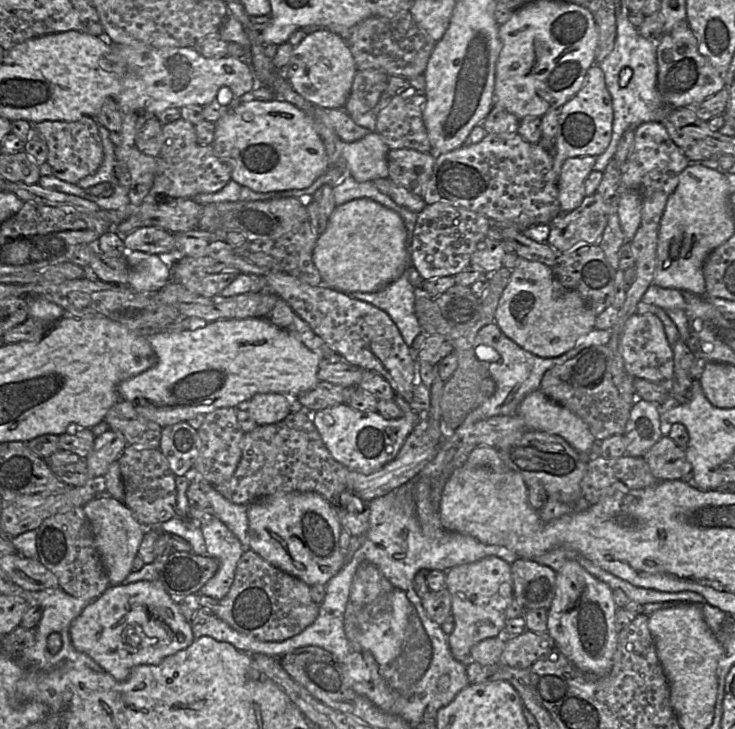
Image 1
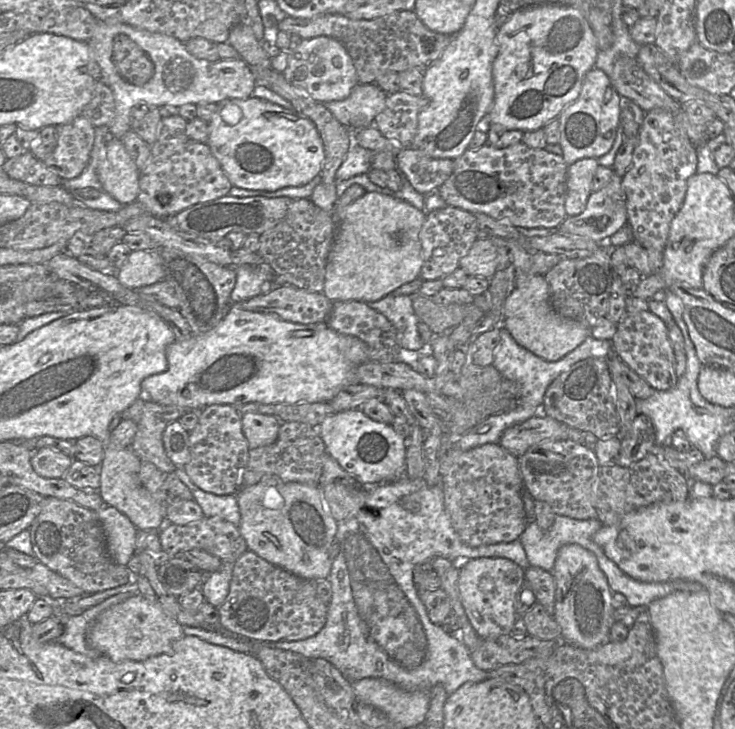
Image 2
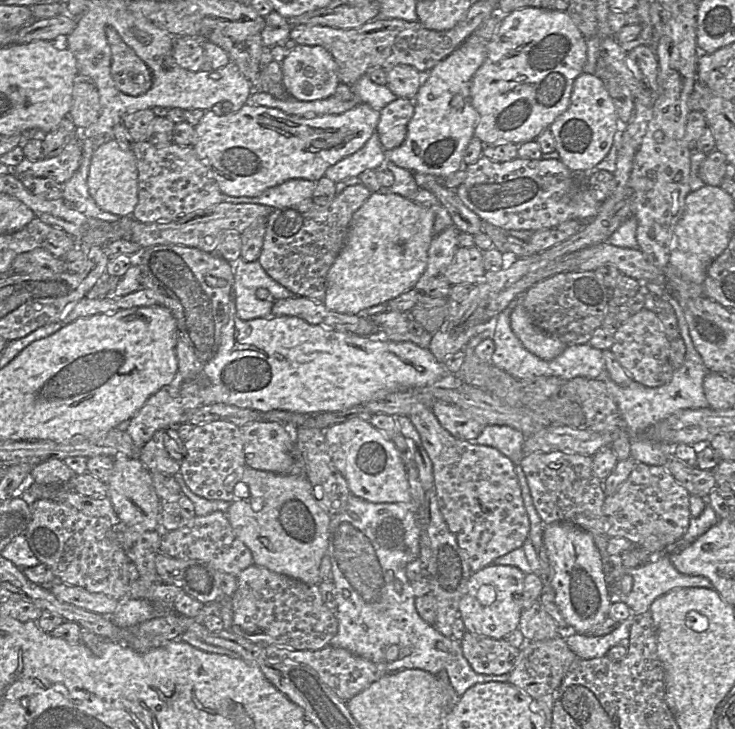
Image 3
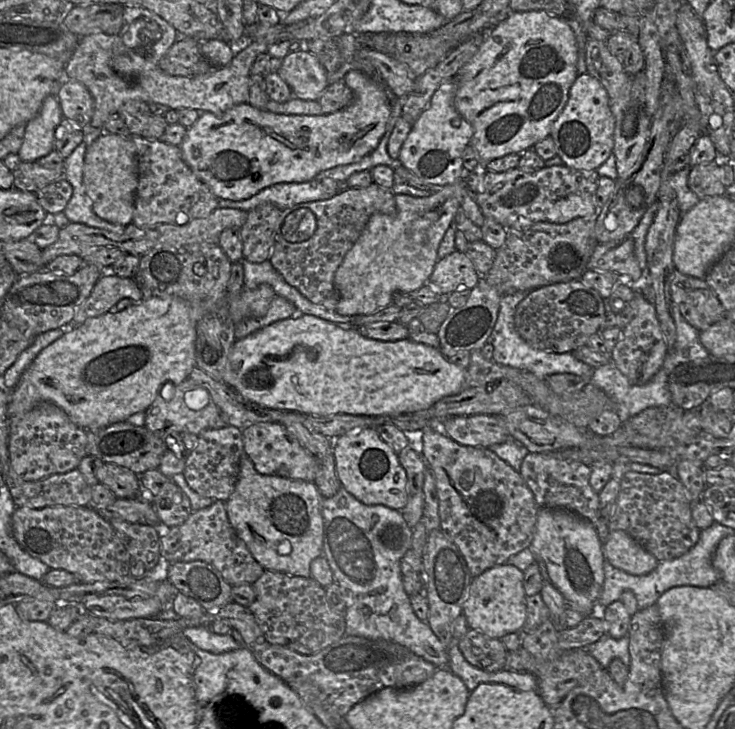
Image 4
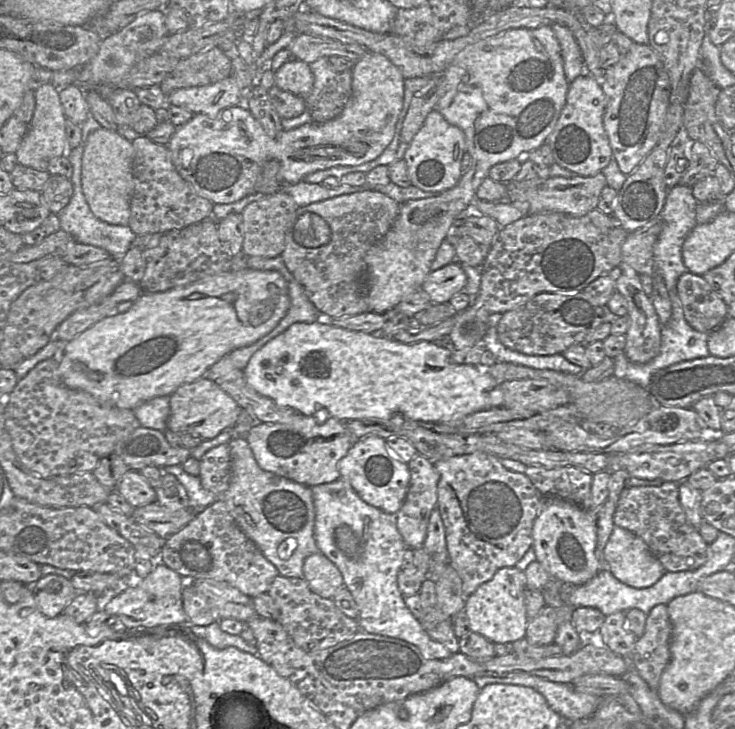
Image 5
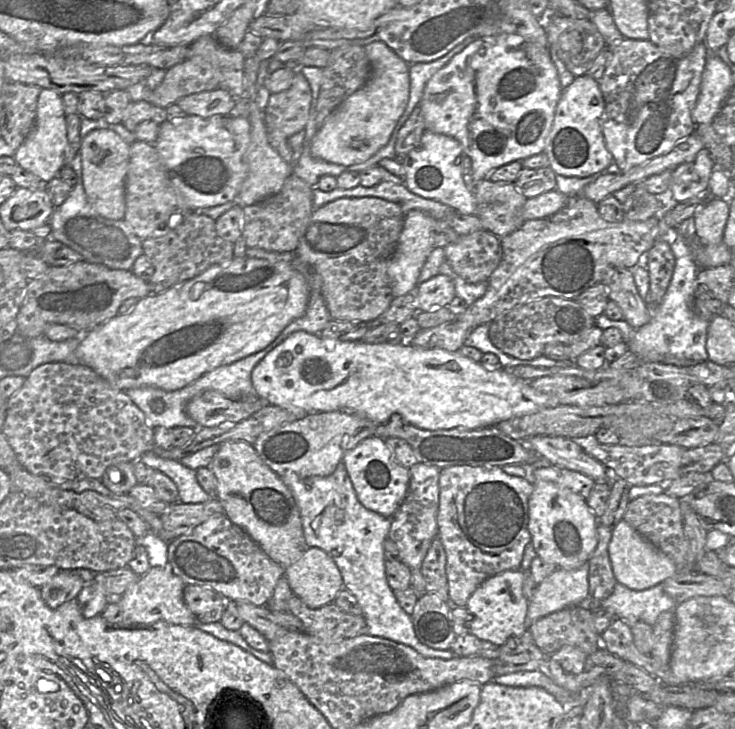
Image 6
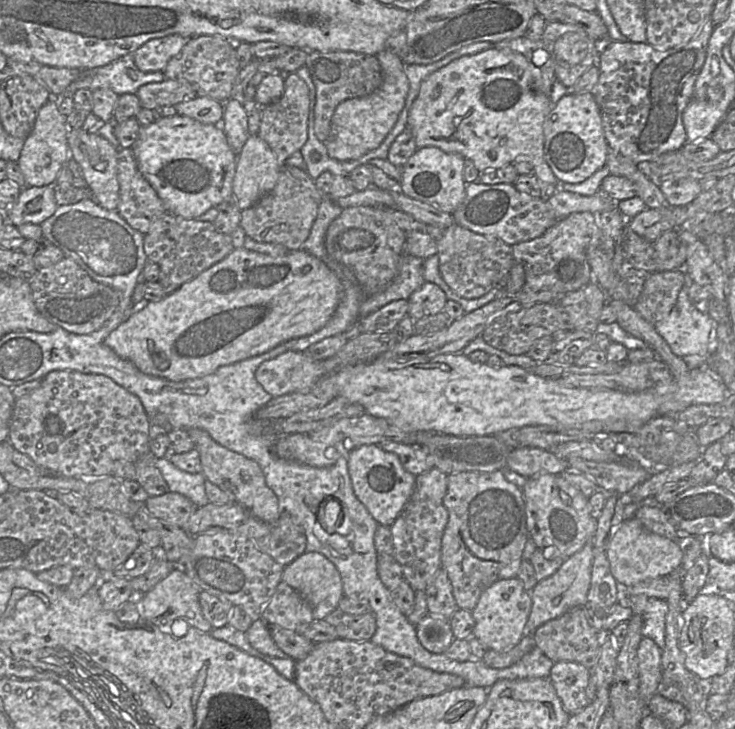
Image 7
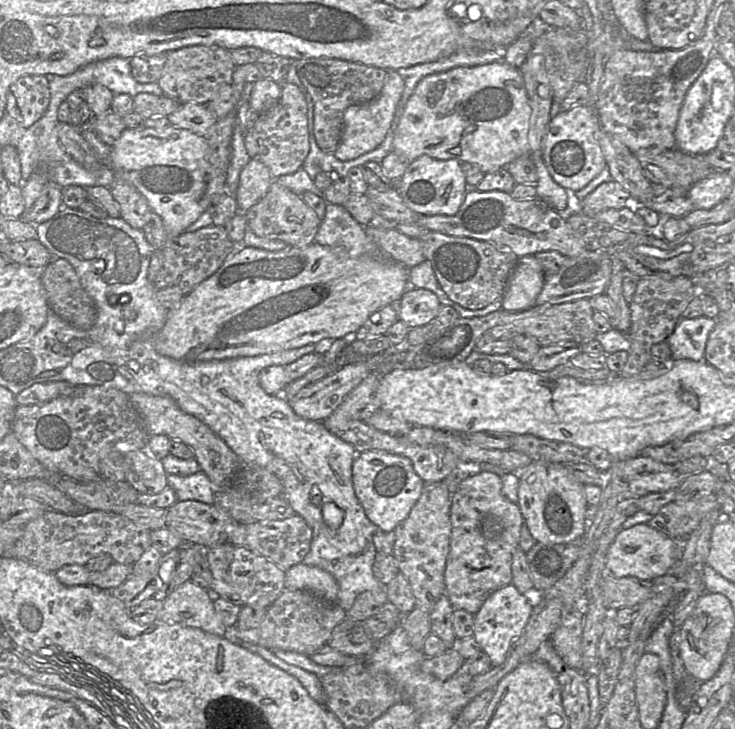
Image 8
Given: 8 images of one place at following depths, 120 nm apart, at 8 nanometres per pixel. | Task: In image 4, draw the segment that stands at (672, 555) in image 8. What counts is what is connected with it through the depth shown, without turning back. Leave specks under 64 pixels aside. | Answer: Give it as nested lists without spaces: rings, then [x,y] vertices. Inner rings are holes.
[[[622,530],[610,531],[604,546],[604,559],[626,573],[641,576],[650,573],[658,560]]]

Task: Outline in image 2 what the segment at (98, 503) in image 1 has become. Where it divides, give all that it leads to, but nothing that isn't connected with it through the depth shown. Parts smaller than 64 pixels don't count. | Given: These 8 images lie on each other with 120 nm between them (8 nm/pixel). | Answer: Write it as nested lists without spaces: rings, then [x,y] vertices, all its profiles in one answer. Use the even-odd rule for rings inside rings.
[[[112,506],[96,511],[103,527],[108,552],[118,565],[127,566],[136,552],[138,529],[129,518]]]

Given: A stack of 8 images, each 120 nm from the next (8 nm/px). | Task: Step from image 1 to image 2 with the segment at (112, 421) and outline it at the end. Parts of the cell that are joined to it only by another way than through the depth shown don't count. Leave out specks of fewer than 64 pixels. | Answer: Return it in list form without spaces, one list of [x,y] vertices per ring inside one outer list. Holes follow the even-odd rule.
[[[137,399],[121,414],[122,420],[133,420],[137,431],[131,449],[141,461],[154,464],[164,473],[172,473],[175,465],[163,446],[163,432],[167,425],[193,410],[182,406],[165,406],[150,400]]]

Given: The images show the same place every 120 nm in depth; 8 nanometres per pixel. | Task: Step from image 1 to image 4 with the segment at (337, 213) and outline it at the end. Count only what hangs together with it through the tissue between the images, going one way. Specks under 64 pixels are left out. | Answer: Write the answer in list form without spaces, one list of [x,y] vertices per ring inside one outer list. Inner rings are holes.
[[[461,182],[445,185],[427,197],[406,194],[394,196],[397,206],[396,216],[383,213],[373,214],[360,237],[345,255],[334,275],[334,285],[339,293],[336,310],[341,315],[371,314],[394,300],[396,294],[410,294],[430,279],[438,260],[439,244],[460,208]]]

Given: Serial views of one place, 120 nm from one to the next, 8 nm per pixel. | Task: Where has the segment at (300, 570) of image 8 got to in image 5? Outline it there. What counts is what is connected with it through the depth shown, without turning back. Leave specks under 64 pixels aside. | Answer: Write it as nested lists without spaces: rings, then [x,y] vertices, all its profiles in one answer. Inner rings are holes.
[[[320,551],[308,556],[303,563],[303,578],[312,592],[331,599],[342,587],[342,575],[333,562]]]

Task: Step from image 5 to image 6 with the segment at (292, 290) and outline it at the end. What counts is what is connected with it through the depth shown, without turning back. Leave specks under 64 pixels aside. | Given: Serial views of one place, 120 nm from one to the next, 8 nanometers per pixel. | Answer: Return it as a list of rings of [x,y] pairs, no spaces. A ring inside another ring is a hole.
[[[294,259],[291,265],[305,277],[308,283],[310,295],[307,309],[303,316],[289,323],[279,336],[269,344],[271,350],[285,340],[291,333],[296,331],[320,334],[331,320],[325,300],[321,294],[320,275],[307,263],[299,263]]]

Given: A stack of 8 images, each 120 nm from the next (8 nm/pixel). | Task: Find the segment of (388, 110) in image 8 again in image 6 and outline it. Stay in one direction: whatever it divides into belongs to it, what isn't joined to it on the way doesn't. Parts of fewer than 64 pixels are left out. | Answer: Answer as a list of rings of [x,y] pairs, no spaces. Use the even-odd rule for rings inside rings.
[[[383,42],[365,47],[371,65],[368,81],[328,116],[310,142],[314,158],[350,166],[362,163],[384,147],[403,114],[409,99],[409,65]]]

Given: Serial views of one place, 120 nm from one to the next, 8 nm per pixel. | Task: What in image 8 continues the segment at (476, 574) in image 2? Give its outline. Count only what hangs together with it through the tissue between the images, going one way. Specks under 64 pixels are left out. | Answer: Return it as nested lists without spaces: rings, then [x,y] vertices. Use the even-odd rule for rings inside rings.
[[[512,584],[493,592],[474,615],[473,637],[489,656],[493,667],[502,664],[513,642],[521,635],[533,610],[533,597],[521,594]]]

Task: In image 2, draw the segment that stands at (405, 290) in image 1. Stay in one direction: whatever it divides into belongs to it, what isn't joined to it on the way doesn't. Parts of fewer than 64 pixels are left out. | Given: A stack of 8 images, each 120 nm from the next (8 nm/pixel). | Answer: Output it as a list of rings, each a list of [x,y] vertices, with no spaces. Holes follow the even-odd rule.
[[[388,294],[377,301],[366,304],[383,314],[393,325],[396,332],[396,343],[399,348],[420,350],[424,346],[418,333],[417,324],[419,319],[413,310],[412,296]]]

